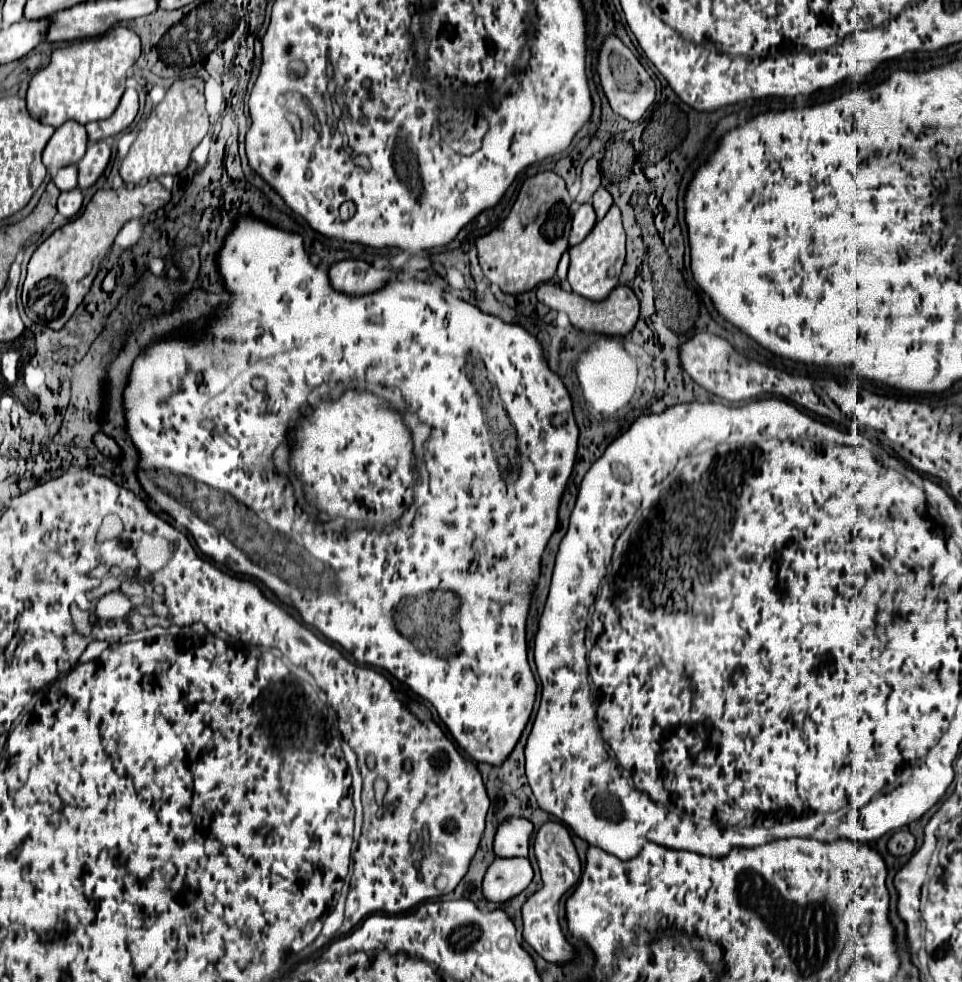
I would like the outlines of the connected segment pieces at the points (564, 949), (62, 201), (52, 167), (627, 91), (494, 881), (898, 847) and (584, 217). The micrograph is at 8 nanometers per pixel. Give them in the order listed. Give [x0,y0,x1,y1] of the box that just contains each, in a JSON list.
[[521,822,581,962],[57,188,83,218],[43,122,87,172],[599,36,655,122],[483,858,533,904],[887,830,915,856],[569,204,597,246]]

